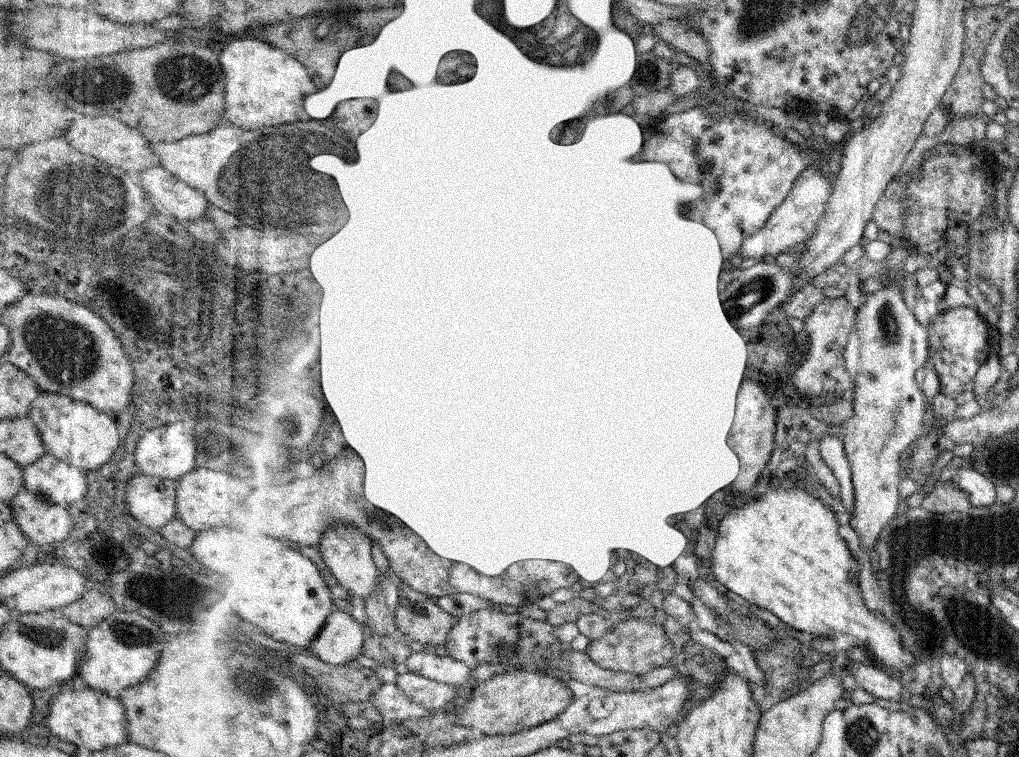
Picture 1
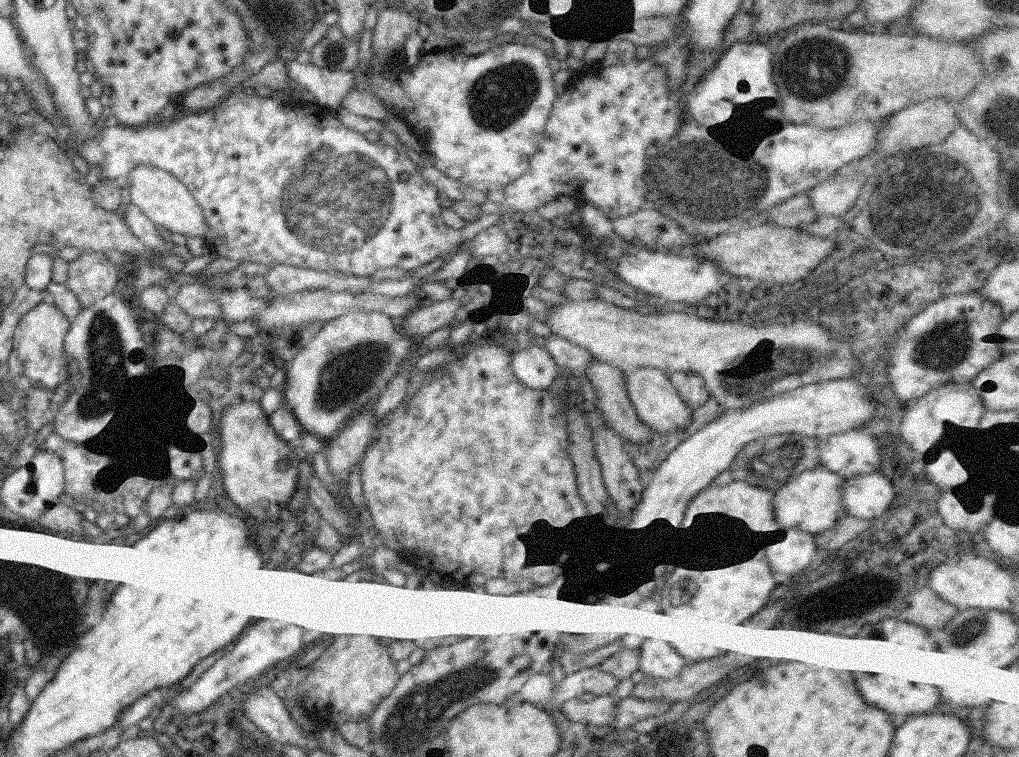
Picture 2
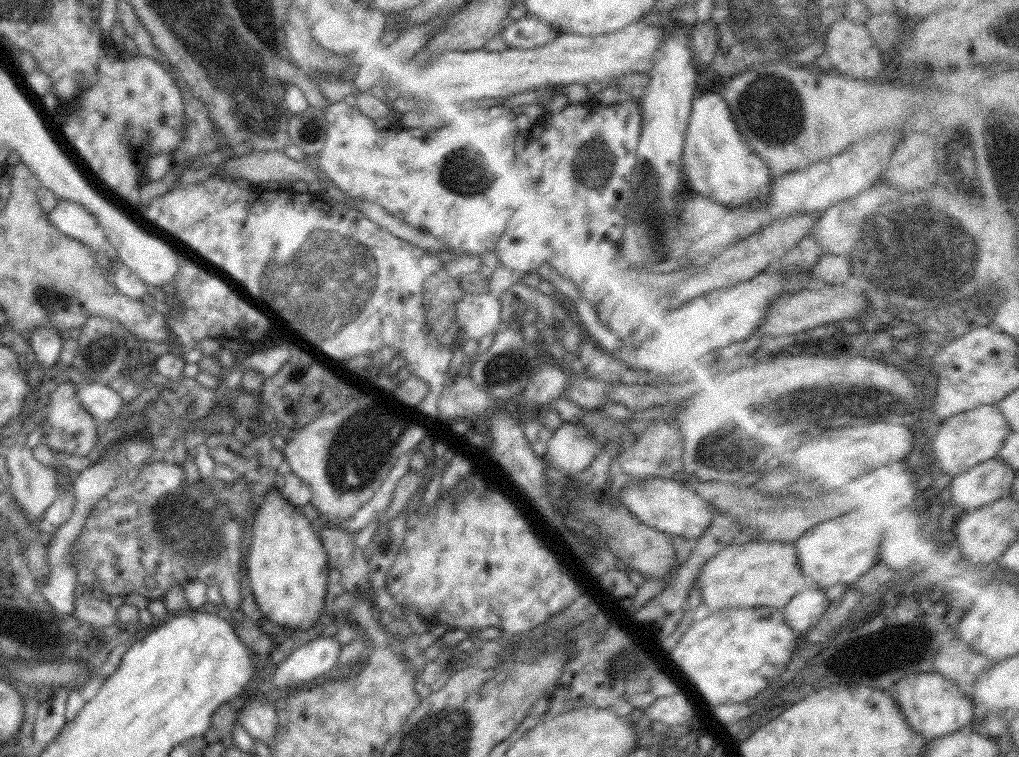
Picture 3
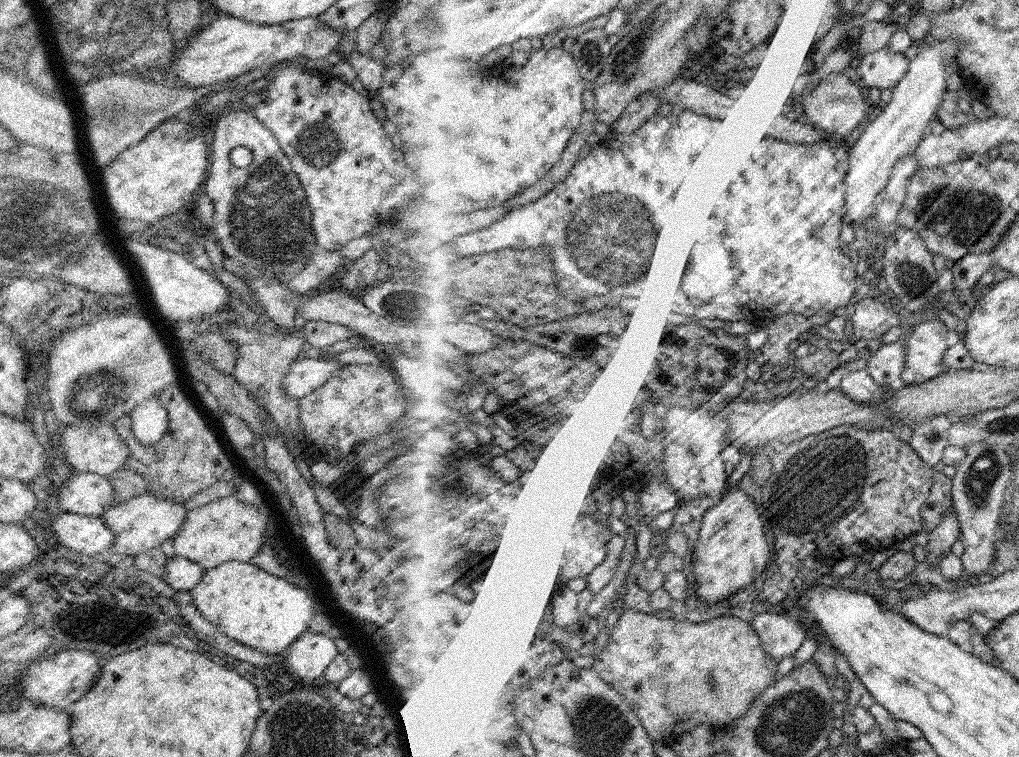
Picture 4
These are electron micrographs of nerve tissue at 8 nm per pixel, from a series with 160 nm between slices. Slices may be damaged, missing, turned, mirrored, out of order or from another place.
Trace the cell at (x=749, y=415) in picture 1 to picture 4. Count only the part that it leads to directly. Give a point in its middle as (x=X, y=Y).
(x=730, y=551)

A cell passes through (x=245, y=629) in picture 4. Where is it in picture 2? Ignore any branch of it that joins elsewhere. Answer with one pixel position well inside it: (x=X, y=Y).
(x=734, y=583)

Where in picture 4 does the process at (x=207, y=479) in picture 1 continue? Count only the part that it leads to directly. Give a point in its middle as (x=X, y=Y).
(x=141, y=524)

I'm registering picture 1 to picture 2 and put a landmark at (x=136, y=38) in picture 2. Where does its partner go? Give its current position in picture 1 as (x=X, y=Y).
(x=838, y=31)

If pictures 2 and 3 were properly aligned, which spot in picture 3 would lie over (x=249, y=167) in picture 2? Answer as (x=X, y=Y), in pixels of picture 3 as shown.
(x=226, y=261)

